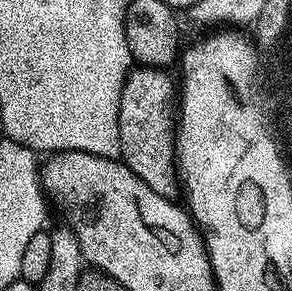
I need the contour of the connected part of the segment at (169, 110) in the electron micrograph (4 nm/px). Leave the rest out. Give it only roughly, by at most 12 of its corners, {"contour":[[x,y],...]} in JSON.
{"contour":[[136,67],[119,151],[152,190],[181,192],[177,84]]}

